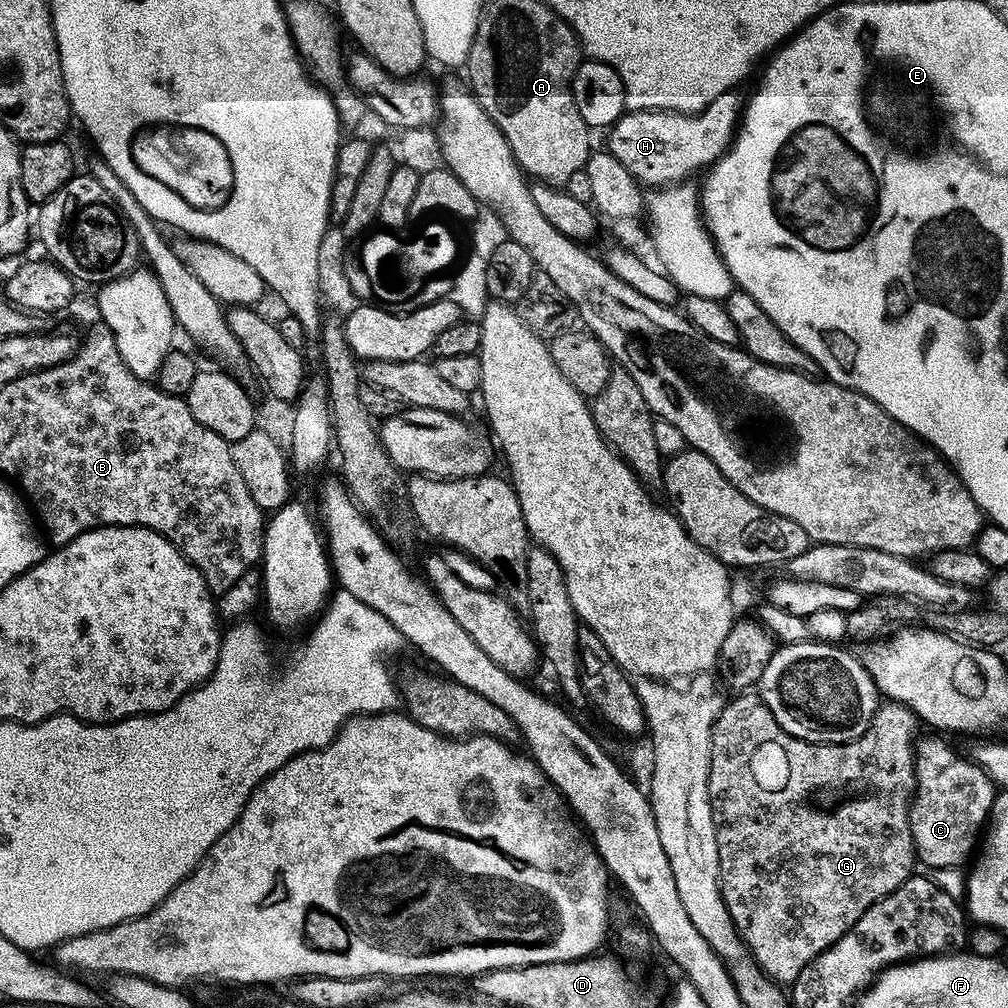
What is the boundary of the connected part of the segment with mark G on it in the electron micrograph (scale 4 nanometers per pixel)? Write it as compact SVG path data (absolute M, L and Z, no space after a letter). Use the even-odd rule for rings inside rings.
M740 694L721 707L718 718L712 727L712 761L710 762L710 778L708 779L708 797L710 798L710 806L712 807L712 817L714 818L714 826L716 827L716 841L718 842L718 862L720 863L720 896L726 902L726 910L730 912L730 918L734 922L736 932L741 940L744 941L744 947L748 949L753 960L760 965L773 982L781 986L791 986L796 983L798 974L802 974L802 970L812 960L817 960L830 946L834 946L838 942L838 938L842 938L852 929L858 922L858 918L862 918L862 914L866 914L866 910L870 910L870 906L874 902L878 902L883 896L888 896L891 892L896 892L898 886L902 886L902 882L906 882L908 877L913 875L914 864L916 860L916 847L914 846L914 838L910 828L910 814L908 809L912 807L912 794L916 791L916 741L918 739L918 719L904 704L894 704L884 702L877 707L876 712L872 715L872 721L868 729L860 735L859 740L851 740L845 744L811 744L805 740L794 738L786 730L782 730L782 726L778 726L778 722L774 718L774 714L770 714L768 707L764 705L764 701L756 694Z

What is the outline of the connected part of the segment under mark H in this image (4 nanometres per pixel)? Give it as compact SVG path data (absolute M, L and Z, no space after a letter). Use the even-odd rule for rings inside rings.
M733 90L718 94L718 98L710 102L710 106L706 106L701 112L695 114L667 112L657 108L637 112L625 111L607 133L609 136L606 151L614 158L618 158L618 162L622 162L622 166L626 166L626 170L630 170L632 177L641 185L649 184L649 189L659 190L665 186L679 185L692 178L688 176L694 175L698 168L715 164L732 147L741 126L742 113L746 105L745 97L740 97L738 93L739 91Z

